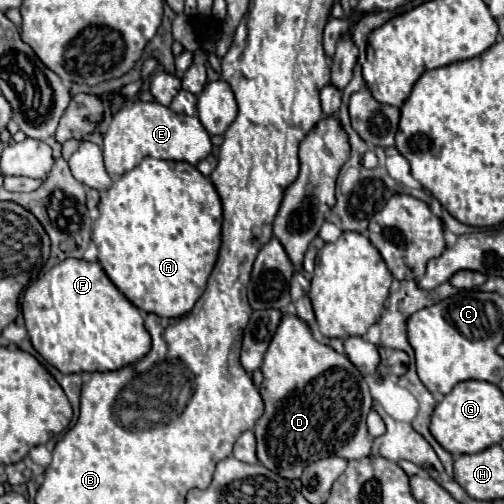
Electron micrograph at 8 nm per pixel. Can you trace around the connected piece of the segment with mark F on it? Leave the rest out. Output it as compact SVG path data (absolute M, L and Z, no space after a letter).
M77 258L59 262L25 290L21 310L33 348L63 374L119 370L135 364L151 350L151 336L143 326L141 312L115 288L99 262L85 262Z

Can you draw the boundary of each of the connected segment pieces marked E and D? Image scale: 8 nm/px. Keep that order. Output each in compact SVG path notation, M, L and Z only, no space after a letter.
M129 102L117 114L105 132L102 153L105 156L105 168L111 176L121 176L135 168L145 156L157 160L175 160L197 164L211 154L211 138L197 116L183 116L173 112L159 102Z
M283 316L261 366L263 384L261 396L265 402L265 412L255 424L257 456L265 468L271 468L283 478L299 478L303 468L317 458L341 456L345 460L363 458L371 452L373 438L367 432L365 418L371 412L371 394L363 374L347 360L345 354L337 354L333 348L319 344L307 324L297 316Z

